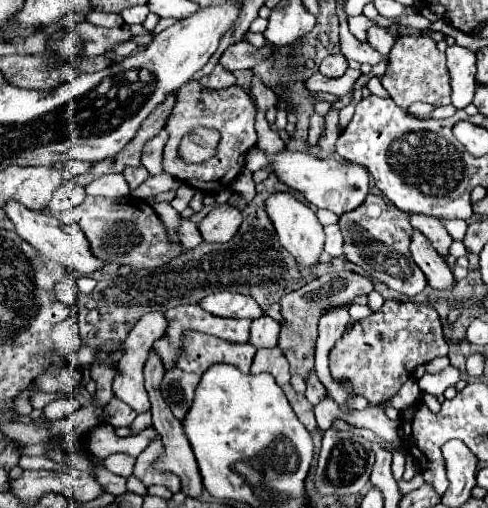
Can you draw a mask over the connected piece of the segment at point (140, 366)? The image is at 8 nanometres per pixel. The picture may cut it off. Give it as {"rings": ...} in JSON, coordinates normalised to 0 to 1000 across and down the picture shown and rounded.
{"rings":[[[307,614],[307,618],[295,618],[279,642],[266,650],[266,657],[258,661],[258,669],[250,673],[250,685],[254,685],[254,697],[250,705],[242,709],[238,724],[238,744],[234,744],[234,756],[230,756],[230,768],[234,776],[254,787],[270,807],[279,807],[283,815],[291,811],[303,811],[307,807],[307,791],[303,791],[303,772],[295,764],[295,717],[299,717],[299,705],[303,705],[303,693],[311,689],[311,677],[316,669],[324,669],[328,661],[336,661],[336,650],[340,650],[344,634],[336,634],[336,618],[332,614]]]}

